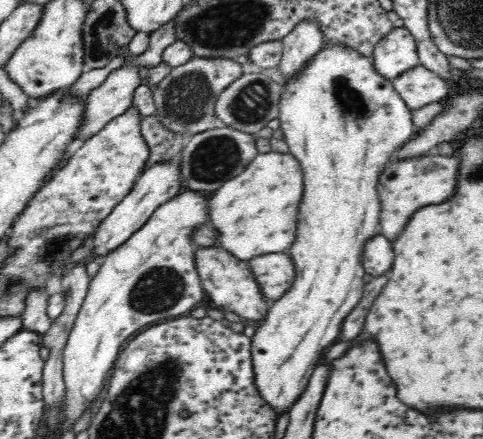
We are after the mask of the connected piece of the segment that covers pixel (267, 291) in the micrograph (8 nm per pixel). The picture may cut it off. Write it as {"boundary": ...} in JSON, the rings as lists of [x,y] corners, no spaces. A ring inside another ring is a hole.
{"boundary":[[[287,252],[268,253],[246,262],[265,301],[277,301],[294,283],[294,263]]]}

